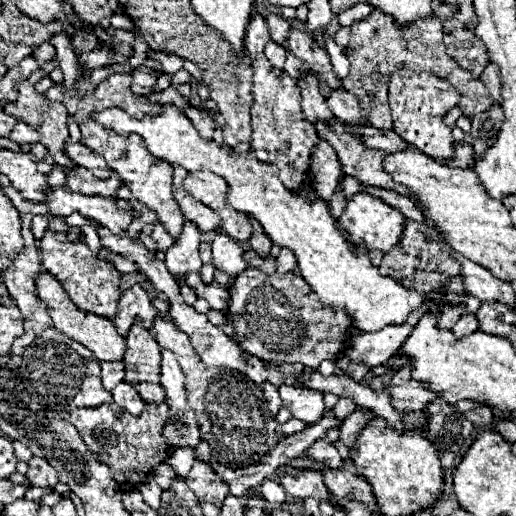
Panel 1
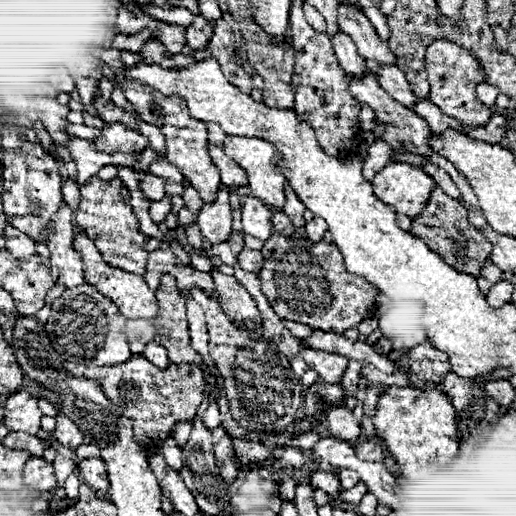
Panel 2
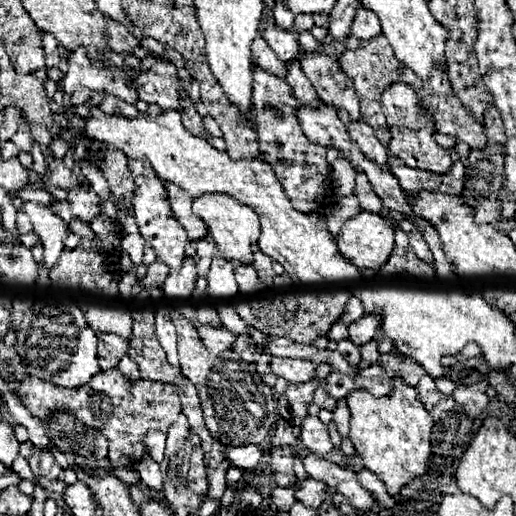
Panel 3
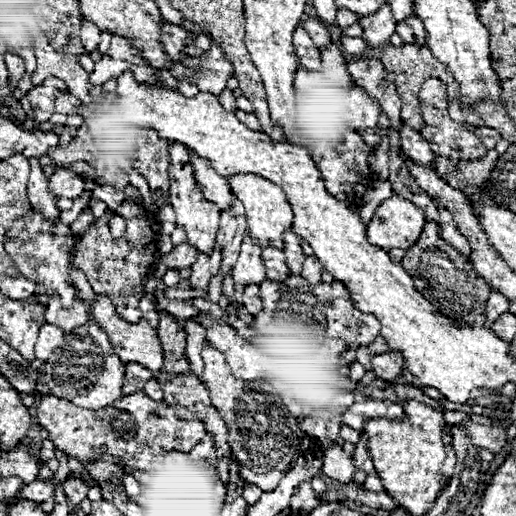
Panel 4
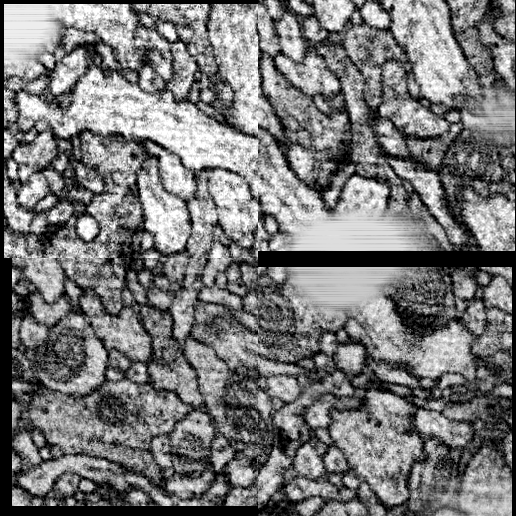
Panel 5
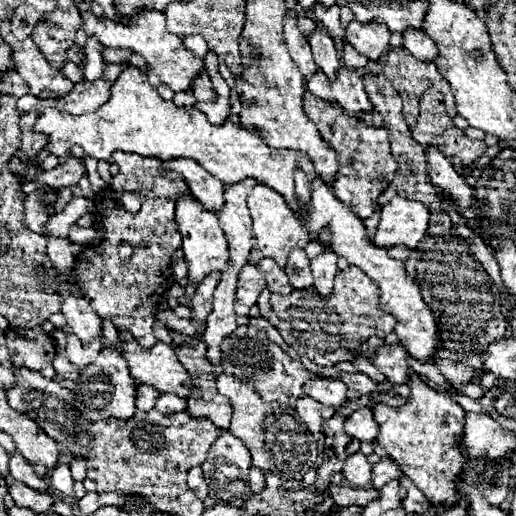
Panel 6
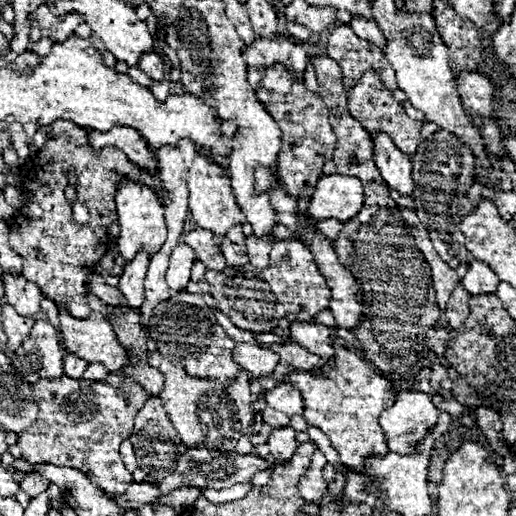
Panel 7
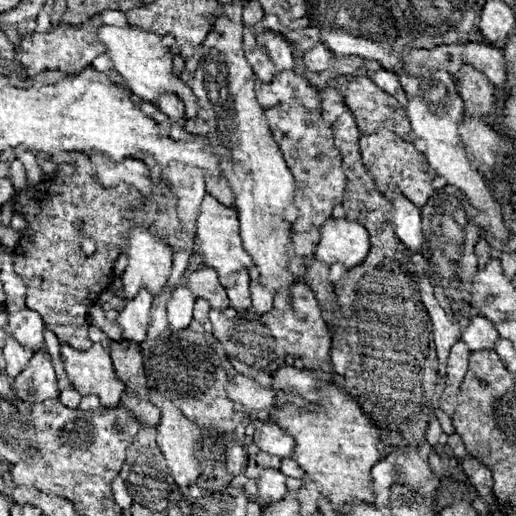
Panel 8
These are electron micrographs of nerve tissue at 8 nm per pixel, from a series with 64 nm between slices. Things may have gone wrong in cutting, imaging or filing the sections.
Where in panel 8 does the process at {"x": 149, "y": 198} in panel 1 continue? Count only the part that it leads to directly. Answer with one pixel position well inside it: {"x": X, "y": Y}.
{"x": 151, "y": 262}

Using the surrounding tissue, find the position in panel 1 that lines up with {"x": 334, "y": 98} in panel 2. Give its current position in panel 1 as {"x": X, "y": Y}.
{"x": 296, "y": 130}

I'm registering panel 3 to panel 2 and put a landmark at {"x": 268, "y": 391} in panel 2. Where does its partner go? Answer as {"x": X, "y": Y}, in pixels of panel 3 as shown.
{"x": 242, "y": 405}

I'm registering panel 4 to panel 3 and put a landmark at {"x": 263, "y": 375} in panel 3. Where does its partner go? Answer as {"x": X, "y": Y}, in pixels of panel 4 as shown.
{"x": 289, "y": 403}

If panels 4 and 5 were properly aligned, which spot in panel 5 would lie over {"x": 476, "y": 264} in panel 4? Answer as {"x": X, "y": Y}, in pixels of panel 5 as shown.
{"x": 444, "y": 240}

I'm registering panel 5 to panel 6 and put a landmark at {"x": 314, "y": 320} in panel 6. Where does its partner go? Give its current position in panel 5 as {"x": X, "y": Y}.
{"x": 266, "y": 309}

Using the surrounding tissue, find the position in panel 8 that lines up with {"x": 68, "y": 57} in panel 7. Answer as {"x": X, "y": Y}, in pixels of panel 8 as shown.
{"x": 84, "y": 89}

